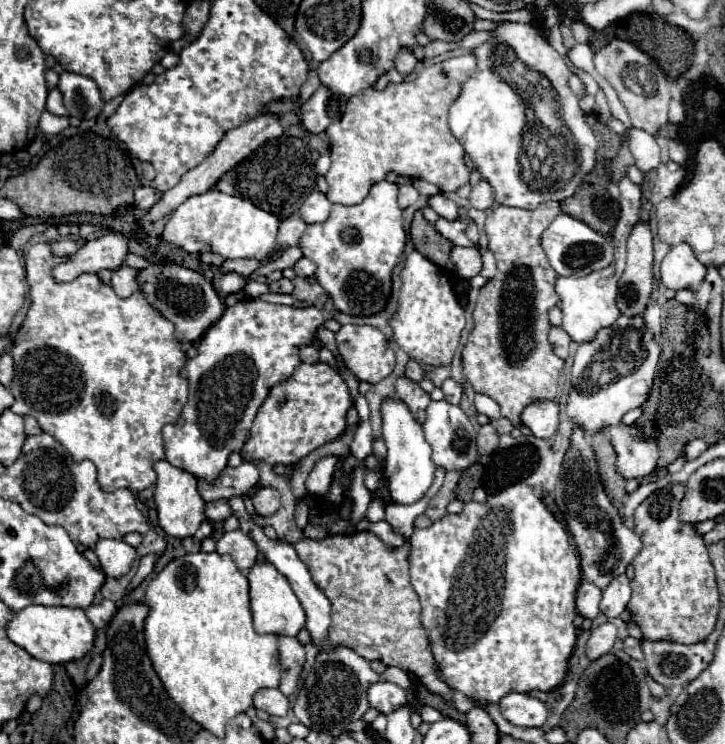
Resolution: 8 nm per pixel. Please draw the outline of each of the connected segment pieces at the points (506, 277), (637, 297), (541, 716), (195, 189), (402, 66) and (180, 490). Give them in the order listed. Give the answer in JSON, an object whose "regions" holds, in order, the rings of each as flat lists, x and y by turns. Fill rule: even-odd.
{"regions":[[[556,201,542,203,536,211,498,205,490,211,484,227,488,235,488,249,496,257,498,271,494,279,490,279,480,289,480,299,474,309,474,329,468,337,466,347,462,349,462,369,474,391,492,397,500,405,502,415,508,417,516,427,520,427,520,413,528,403,556,397,558,377,564,367,564,361,554,355,554,349,548,343,548,311,558,305,558,295,554,293,554,281,558,275,550,267,542,249,542,233,548,229,548,225,556,219,560,211,560,203]],[[636,221,626,243,628,261,620,277,618,309,624,315,640,315,652,293,652,225]],[[508,693,502,697,500,711,504,719,520,727,542,727,548,717,546,705,540,699,524,693]],[[260,115,260,117,254,117,230,131,224,133,222,141,216,145,214,153,210,153,210,157,206,157,206,161,202,161,202,165,190,169,182,181,174,187,174,189,168,189,166,193,162,193,162,199,150,209,150,213,146,215,146,219,142,223,152,223,152,221,158,221,162,215,170,213,172,209,176,209,180,203,184,203,188,197,192,195,202,195,206,193,226,171,230,171,232,167,236,167,244,157,248,157,254,149,258,149,262,143,266,143,268,139,274,139,274,137,280,137,284,133,284,127,280,123,280,117,278,115]],[[402,47,400,53,396,55,396,69,402,73,402,75,408,75,414,71,416,67,416,57,414,57,414,51,408,49,408,47]],[[166,459,156,461,154,463,154,471,158,475,156,489,154,489,154,501,156,501,156,511,158,511,158,525,168,535,174,535,174,537,192,537,198,531,200,523,204,521,204,517,202,517,204,499,198,493,196,479,190,473,170,465]]]}

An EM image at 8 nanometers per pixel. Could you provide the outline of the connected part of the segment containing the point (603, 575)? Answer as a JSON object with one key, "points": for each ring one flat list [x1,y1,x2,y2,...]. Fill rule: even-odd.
{"points":[[576,425,570,435,570,447,564,457,562,475,554,491,554,501,564,513,568,529,578,545,584,579,604,589,614,577,626,571,632,559,640,553,642,541,636,535,636,531,620,519,618,509,610,503,604,491,604,485,600,481,596,457,588,439,590,439,590,433,584,431,580,425]]}

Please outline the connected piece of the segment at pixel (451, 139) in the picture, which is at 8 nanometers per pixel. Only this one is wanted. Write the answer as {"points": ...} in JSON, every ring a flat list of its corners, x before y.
{"points":[[470,53,452,57,428,65,426,69,422,69,422,73,418,73,414,81,388,83,384,91,364,89,362,93,350,97,342,121,326,129,326,135,330,139,330,157,332,157,332,165,326,173,328,181,326,197,332,203,342,203,342,205,362,203,372,185,382,181,388,173,396,173,410,179,424,179,428,183,434,183,442,193,458,191,462,185,466,185,470,169,464,163,464,147,448,129,448,107,452,105,454,97,458,97,462,81,466,81,466,77,474,73,474,65,476,59]]}

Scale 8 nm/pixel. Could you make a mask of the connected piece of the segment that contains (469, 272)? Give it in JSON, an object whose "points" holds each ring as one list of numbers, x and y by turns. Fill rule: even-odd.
{"points":[[454,247,450,259,454,261,458,275,464,279,476,277,482,269,482,257,478,247]]}

